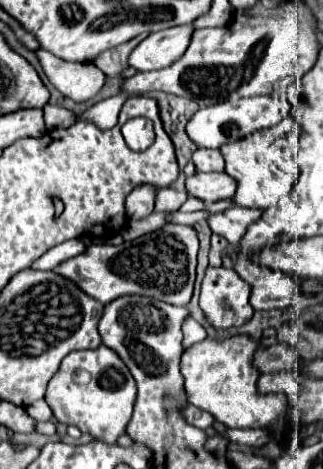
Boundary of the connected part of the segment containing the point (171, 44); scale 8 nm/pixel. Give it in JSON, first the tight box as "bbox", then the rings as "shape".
{"bbox":[128,26,192,72],"shape":[[[174,26],[168,30],[152,32],[132,50],[128,58],[130,68],[138,72],[150,72],[170,66],[188,48],[192,30],[192,26]]]}

